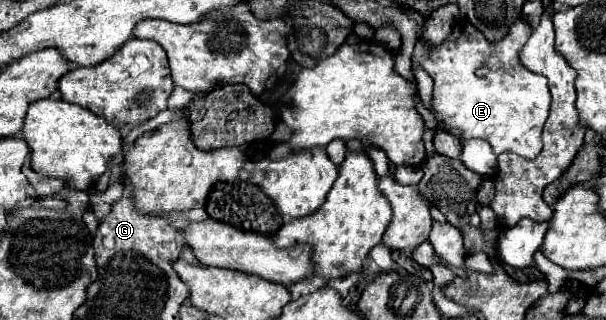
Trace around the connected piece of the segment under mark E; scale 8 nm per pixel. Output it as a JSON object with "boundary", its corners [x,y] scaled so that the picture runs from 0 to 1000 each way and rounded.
{"boundary":[[[855,56],[845,75],[835,119],[828,119],[825,131],[805,131],[799,106],[792,106],[792,94],[785,94],[776,69],[759,69],[749,81],[746,106],[736,119],[729,144],[706,156],[693,131],[686,138],[680,194],[703,213],[703,225],[716,244],[713,338],[752,431],[759,438],[795,431],[812,456],[815,481],[848,475],[865,494],[881,494],[894,469],[894,400],[908,344],[904,256],[901,238],[868,219],[855,188],[855,163],[871,131],[875,100],[878,88],[861,56]]]}

